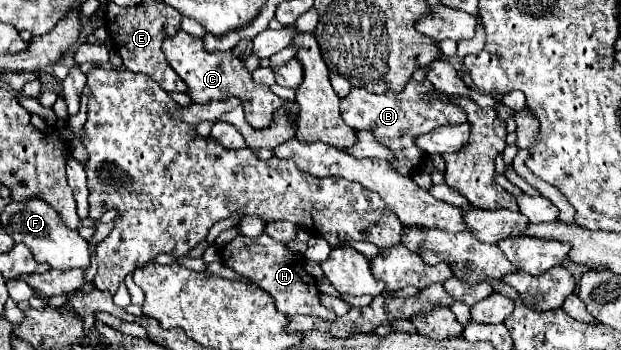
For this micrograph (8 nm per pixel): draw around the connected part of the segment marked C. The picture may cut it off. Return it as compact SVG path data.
M178 30L176 36L168 36L162 44L162 50L166 54L168 64L188 84L186 94L200 104L206 104L210 100L228 100L228 98L236 96L242 100L244 112L246 112L246 122L252 128L266 128L272 122L274 110L278 110L282 106L292 114L292 118L296 118L296 114L298 114L296 102L284 102L276 94L272 94L268 86L254 84L250 72L244 70L242 60L234 58L230 50L228 52L206 52L202 46L202 40L184 30Z

